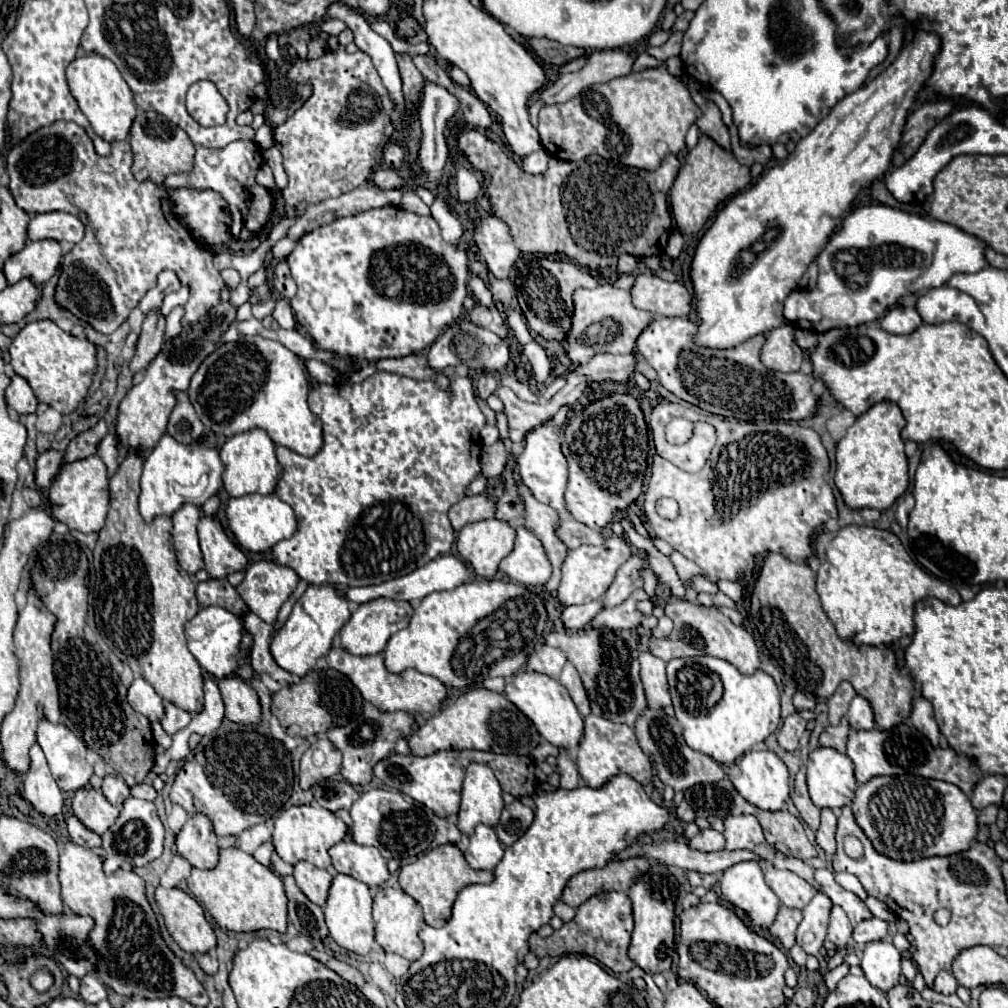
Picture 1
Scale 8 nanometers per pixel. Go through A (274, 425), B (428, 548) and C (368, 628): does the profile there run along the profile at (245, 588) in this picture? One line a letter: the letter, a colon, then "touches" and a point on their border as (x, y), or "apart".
A: apart
B: touches (286, 566)
C: apart

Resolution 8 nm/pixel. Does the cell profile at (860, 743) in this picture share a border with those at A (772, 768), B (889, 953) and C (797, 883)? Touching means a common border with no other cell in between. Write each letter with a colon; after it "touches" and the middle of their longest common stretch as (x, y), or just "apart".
A: apart
B: apart
C: apart

